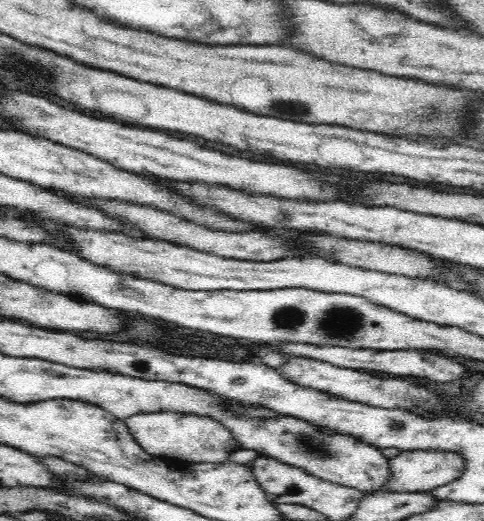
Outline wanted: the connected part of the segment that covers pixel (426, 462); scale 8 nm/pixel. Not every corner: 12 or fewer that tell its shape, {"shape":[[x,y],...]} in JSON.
{"shape":[[402,451],[384,492],[426,493],[456,480],[456,452]]}

